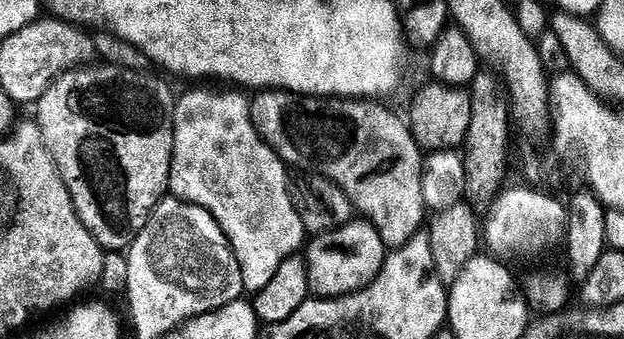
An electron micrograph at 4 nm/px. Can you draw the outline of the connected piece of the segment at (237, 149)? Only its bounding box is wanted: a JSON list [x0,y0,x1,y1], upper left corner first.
[168,90,308,292]

